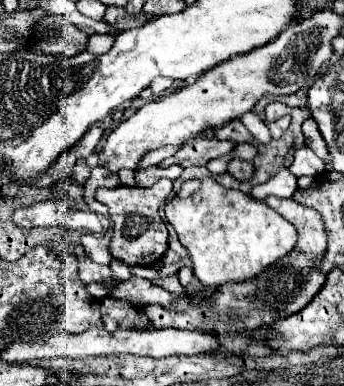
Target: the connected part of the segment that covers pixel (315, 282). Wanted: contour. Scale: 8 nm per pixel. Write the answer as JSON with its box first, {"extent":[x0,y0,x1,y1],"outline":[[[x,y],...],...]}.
{"extent":[138,197,326,357],"outline":[[[266,197],[264,203],[268,207],[272,207],[276,213],[280,213],[282,217],[286,217],[296,227],[298,241],[296,241],[296,247],[292,249],[292,253],[284,261],[276,263],[272,269],[268,269],[266,273],[262,273],[260,277],[254,277],[252,281],[228,283],[228,285],[220,287],[210,297],[210,301],[212,301],[212,313],[210,311],[208,313],[200,313],[194,303],[186,311],[174,311],[174,309],[166,309],[166,307],[144,307],[144,309],[138,309],[138,315],[146,317],[150,321],[150,327],[146,327],[146,331],[169,327],[174,327],[174,329],[194,329],[194,331],[200,331],[200,333],[212,333],[218,339],[220,347],[216,349],[216,353],[224,353],[224,355],[232,355],[234,353],[236,357],[264,357],[264,355],[270,355],[272,353],[270,347],[266,347],[260,339],[256,339],[256,333],[254,331],[258,327],[262,327],[262,325],[272,325],[272,321],[278,321],[278,319],[284,319],[284,317],[288,317],[292,313],[298,313],[320,291],[320,287],[324,285],[326,277],[318,271],[316,265],[318,265],[318,261],[322,261],[322,257],[326,253],[326,227],[324,227],[324,221],[322,221],[322,217],[320,217],[320,213],[316,209],[298,205],[292,199]]]}

